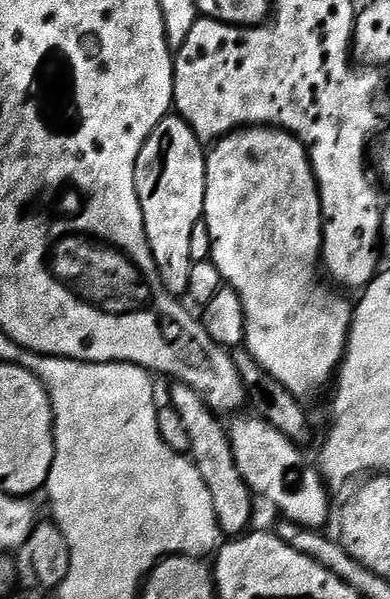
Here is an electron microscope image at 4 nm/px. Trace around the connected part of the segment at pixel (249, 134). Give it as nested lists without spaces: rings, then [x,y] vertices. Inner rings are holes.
[[[247,127],[237,129],[235,133],[229,133],[227,137],[223,137],[206,155],[204,220],[212,239],[210,260],[220,271],[223,282],[229,288],[234,289],[236,295],[240,295],[240,299],[244,303],[245,349],[253,355],[256,363],[260,363],[260,367],[264,367],[264,371],[268,371],[268,375],[272,375],[272,379],[280,379],[280,383],[284,383],[284,387],[288,387],[288,391],[292,391],[292,395],[296,395],[299,399],[316,396],[326,384],[329,386],[335,380],[342,364],[342,358],[346,356],[346,344],[350,338],[350,325],[354,321],[354,305],[348,298],[341,297],[337,293],[337,291],[339,292],[337,288],[334,288],[335,290],[329,289],[322,282],[323,274],[320,272],[320,262],[322,260],[322,204],[320,203],[320,191],[316,183],[314,168],[304,143],[300,143],[300,139],[294,137],[291,133],[273,127]]]

